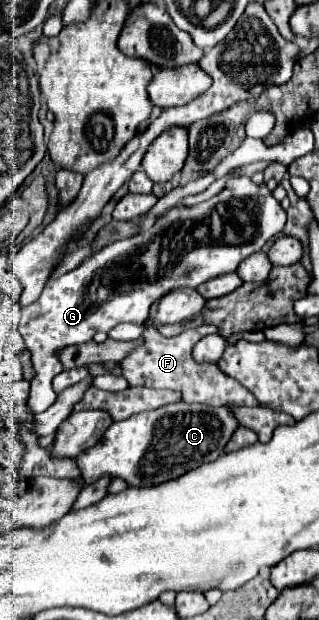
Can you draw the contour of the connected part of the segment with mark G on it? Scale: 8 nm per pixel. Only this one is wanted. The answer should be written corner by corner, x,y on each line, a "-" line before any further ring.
231,177
221,193
211,197
209,201
203,201
195,207
183,207
175,205
165,213
161,219
155,221
155,225
147,233
139,233
135,237
115,241
107,247
103,247
99,253
89,257
85,263
81,263
77,269
63,273
59,277
51,277
41,293
41,297
21,309
21,321
19,321
19,333
25,339
25,345
31,353
31,363
35,369
35,379
31,379
31,393
29,393
29,407
33,413
43,413
49,405
53,405
57,393
51,387
51,381
55,375
63,371
63,365
59,361
59,351
75,345
75,343
87,343
93,339
95,333
103,331
109,333
119,323
139,323
143,325
149,317
149,309
155,301
159,301
169,291
181,289
181,287
193,287
197,289
201,283
209,281
211,277
219,277
225,273
237,271
237,265
261,251
261,247
281,233
285,227
285,217
281,217
281,205
273,197
273,193
265,187
265,183
253,183
249,177

